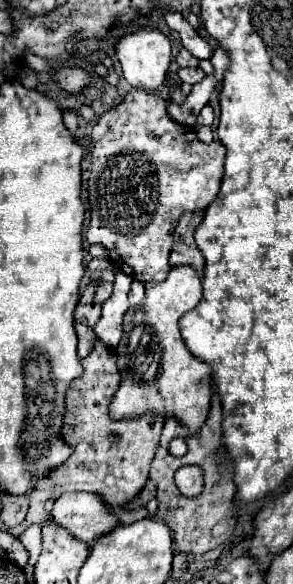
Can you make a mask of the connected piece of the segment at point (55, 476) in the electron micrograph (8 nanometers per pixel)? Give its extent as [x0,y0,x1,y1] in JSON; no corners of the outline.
[50,341,162,507]

